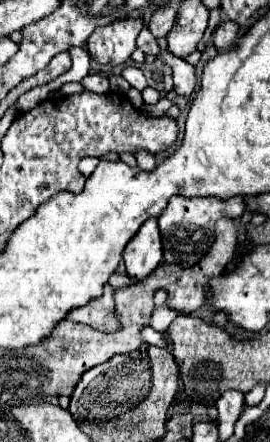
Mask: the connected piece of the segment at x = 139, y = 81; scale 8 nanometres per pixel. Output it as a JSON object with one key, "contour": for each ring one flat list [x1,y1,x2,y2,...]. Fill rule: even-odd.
{"contour":[[126,65,124,71,122,71,122,77,132,85,136,87,138,91,142,91,146,87,146,77,144,77,144,71,136,65]]}

